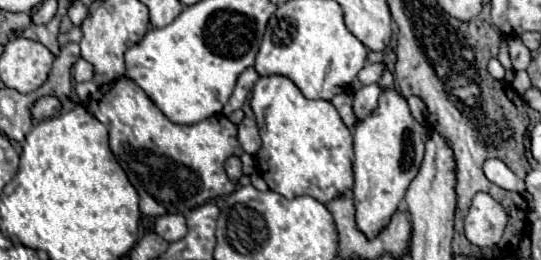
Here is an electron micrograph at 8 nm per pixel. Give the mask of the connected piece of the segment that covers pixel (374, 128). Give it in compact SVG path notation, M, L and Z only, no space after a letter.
M383 90L377 110L371 118L355 124L353 150L355 150L355 224L369 240L375 238L401 206L411 180L417 176L425 154L425 128L411 116L407 100L395 90Z

